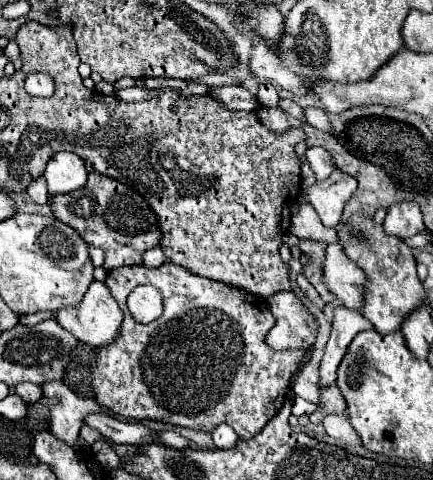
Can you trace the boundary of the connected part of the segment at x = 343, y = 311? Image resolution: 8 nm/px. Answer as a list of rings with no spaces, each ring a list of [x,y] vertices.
[[[337,306],[335,308],[335,316],[333,316],[333,328],[331,328],[331,336],[327,340],[327,348],[321,360],[321,380],[319,386],[331,386],[337,380],[337,366],[341,362],[341,358],[345,356],[347,346],[351,344],[351,340],[361,332],[361,330],[371,330],[371,322],[367,322],[361,312],[357,310],[349,310],[345,306]]]

